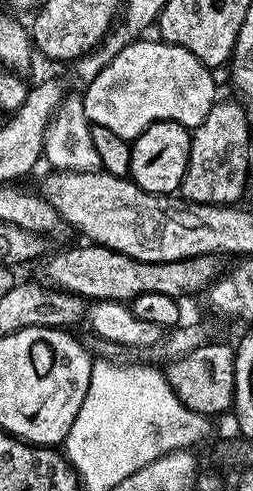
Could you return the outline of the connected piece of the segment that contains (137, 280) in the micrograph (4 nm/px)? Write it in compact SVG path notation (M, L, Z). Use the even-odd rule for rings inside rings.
M82 245L86 246L52 259L46 266L46 274L50 278L58 278L66 273L61 285L86 300L109 300L126 304L138 294L146 292L160 292L177 299L179 295L195 295L201 286L209 287L223 273L218 254L200 254L179 262L137 262L135 258L114 253L107 246Z

